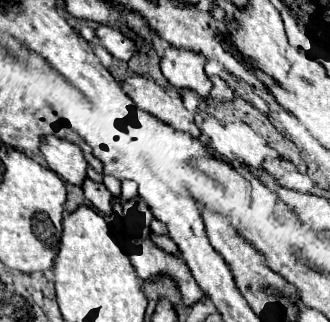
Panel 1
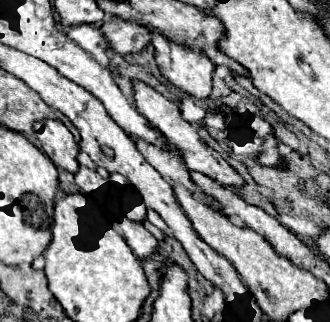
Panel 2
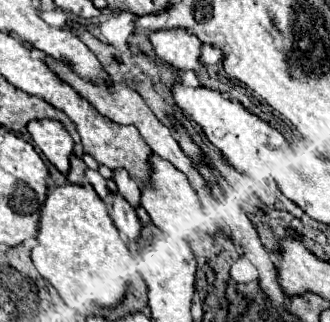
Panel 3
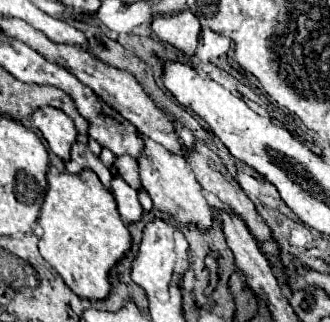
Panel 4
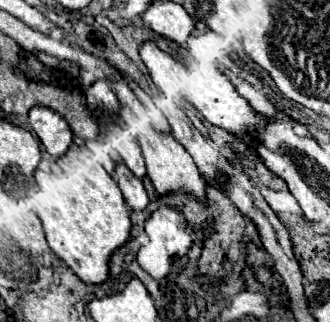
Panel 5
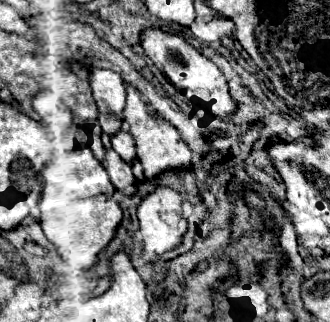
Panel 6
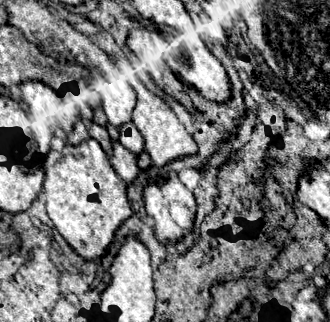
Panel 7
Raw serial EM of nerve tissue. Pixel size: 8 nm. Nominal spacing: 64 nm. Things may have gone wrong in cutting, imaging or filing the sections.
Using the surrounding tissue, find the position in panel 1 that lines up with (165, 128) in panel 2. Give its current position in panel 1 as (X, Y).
(168, 121)

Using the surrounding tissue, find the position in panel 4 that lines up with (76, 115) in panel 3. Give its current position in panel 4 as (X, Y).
(81, 111)

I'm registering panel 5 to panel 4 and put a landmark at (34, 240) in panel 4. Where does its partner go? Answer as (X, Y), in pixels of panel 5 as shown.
(33, 231)

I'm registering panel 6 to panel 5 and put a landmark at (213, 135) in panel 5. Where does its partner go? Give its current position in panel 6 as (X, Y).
(213, 133)

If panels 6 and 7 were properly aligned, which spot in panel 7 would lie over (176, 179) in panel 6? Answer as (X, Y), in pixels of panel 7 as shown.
(184, 180)

